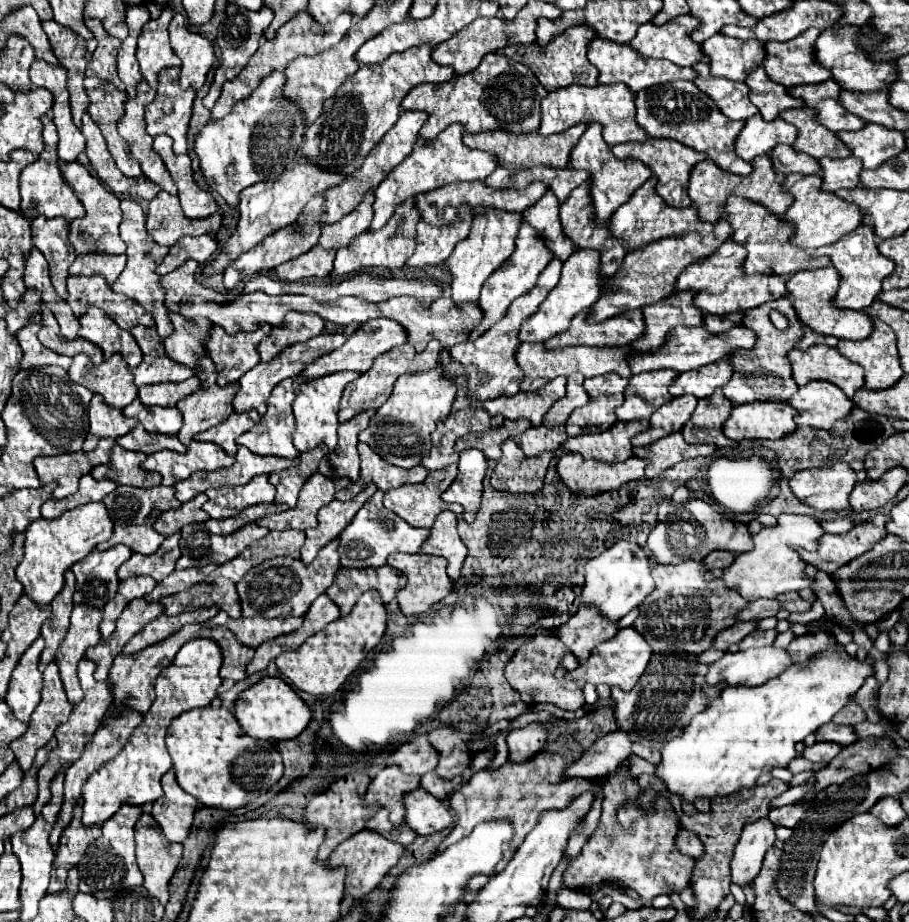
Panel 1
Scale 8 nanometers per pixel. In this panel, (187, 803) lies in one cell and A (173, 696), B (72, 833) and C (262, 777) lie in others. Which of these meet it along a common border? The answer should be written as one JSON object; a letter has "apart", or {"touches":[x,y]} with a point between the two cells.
{"A":{"touches":[161,786]},"B":"apart","C":{"touches":[183,788]}}

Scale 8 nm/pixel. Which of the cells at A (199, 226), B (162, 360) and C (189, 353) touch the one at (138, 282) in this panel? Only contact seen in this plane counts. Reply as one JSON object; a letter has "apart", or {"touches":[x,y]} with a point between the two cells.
{"A":{"touches":[151,236]},"B":{"touches":[158,333]},"C":{"touches":[172,326]}}

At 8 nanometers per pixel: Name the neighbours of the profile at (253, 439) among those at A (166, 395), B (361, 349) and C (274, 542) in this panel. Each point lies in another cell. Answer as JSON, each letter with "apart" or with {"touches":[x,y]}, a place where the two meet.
{"A":"apart","B":{"touches":[292,387]},"C":"apart"}

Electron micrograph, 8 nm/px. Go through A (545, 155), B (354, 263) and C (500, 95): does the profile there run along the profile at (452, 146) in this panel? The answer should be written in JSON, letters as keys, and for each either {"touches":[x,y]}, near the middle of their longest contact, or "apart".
{"A":{"touches":[479,150]},"B":{"touches":[392,215]},"C":{"touches":[443,130]}}

